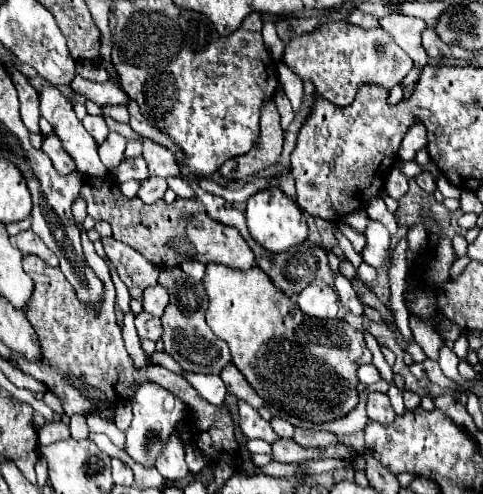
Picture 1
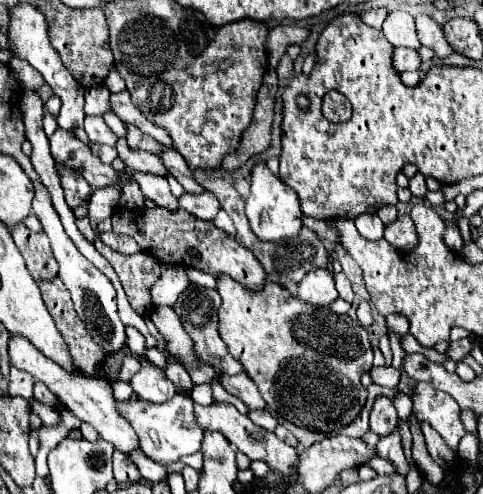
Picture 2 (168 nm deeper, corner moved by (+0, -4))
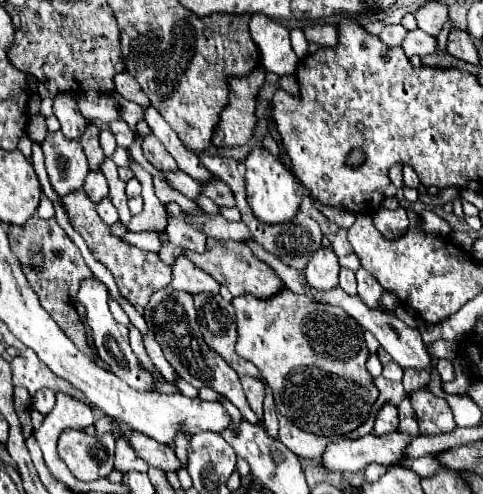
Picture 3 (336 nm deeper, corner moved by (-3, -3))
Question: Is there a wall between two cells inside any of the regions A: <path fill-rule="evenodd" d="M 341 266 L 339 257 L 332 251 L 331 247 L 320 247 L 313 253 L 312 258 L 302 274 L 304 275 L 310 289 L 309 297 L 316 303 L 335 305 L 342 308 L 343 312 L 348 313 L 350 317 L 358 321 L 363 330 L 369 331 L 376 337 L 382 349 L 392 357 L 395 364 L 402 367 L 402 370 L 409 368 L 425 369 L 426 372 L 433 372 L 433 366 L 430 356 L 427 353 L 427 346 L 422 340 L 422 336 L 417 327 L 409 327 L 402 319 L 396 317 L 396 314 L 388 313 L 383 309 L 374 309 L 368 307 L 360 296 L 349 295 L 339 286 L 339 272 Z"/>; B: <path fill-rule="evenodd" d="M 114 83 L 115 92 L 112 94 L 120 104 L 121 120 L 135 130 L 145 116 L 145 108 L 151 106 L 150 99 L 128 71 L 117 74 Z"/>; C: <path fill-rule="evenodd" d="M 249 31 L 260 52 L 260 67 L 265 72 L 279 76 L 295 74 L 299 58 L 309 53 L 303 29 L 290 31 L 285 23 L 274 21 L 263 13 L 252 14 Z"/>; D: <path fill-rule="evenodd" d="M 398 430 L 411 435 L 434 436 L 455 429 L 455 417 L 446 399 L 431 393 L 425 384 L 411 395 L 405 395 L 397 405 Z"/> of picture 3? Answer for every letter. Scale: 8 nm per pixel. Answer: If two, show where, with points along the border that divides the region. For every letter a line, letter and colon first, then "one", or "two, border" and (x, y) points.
A: two, border (309, 283), (311, 286), (320, 289), (338, 286)
B: two, border (115, 92), (130, 101), (140, 104), (144, 108)
C: two, border (290, 31), (292, 50), (299, 57)
D: two, border (409, 396), (412, 408), (416, 413), (420, 433)

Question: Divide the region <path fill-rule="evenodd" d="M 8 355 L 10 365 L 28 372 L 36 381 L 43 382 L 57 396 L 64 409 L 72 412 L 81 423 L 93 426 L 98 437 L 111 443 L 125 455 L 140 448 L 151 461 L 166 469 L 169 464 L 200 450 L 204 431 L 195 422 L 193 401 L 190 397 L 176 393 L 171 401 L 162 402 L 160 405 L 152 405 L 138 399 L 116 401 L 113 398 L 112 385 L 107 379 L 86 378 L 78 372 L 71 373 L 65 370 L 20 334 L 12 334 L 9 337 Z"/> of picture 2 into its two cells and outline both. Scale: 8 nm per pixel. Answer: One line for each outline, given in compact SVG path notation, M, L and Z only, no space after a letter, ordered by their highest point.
M12 334L9 337L8 355L10 365L18 370L28 372L36 381L41 381L55 396L58 401L64 405L64 409L72 412L81 420L81 423L87 423L95 428L98 437L111 443L119 452L127 455L132 450L140 448L137 433L131 427L131 423L120 416L117 410L116 399L113 398L113 388L111 383L105 378L86 378L78 372L71 373L57 362L47 358L41 350L33 346L31 342L20 334Z
M176 393L171 401L162 402L160 405L128 399L122 402L116 401L116 406L120 416L126 418L137 433L140 450L164 469L169 464L200 450L204 431L195 422L193 401L190 397Z

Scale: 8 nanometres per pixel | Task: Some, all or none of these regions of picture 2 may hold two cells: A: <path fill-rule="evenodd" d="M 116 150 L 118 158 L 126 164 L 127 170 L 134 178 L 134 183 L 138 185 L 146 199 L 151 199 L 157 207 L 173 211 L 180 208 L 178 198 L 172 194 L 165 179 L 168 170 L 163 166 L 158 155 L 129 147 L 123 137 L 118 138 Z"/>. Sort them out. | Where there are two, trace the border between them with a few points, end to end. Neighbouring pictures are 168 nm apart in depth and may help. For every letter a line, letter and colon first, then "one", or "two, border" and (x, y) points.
A: two, border (131, 172), (139, 169), (164, 177)

